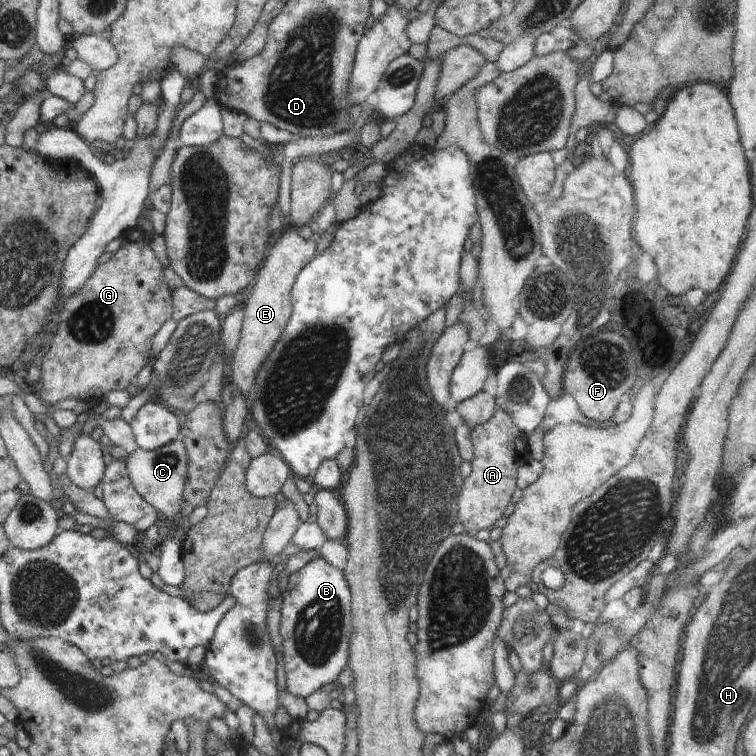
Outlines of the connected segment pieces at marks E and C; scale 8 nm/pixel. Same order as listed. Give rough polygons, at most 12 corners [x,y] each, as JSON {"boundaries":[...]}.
{"boundaries":[[[290,225],[266,248],[241,303],[230,362],[245,399],[284,334],[290,290],[316,254]],[[181,440],[138,448],[126,465],[160,518],[178,521],[188,474]]]}

